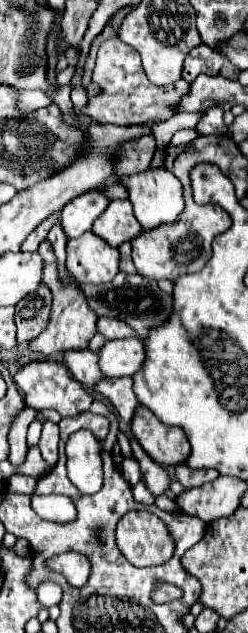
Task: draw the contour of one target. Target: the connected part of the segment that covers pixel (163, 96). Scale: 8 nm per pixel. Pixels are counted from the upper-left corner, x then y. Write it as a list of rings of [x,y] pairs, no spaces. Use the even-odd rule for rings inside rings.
[[[110,38],[100,46],[92,80],[102,86],[102,90],[94,98],[90,98],[84,114],[100,124],[130,126],[150,122],[150,118],[158,118],[160,122],[164,122],[176,114],[174,106],[178,106],[178,98],[182,98],[182,94],[190,90],[190,84],[186,80],[178,80],[170,86],[154,86],[142,70],[140,54],[132,46],[126,46],[120,38]]]

